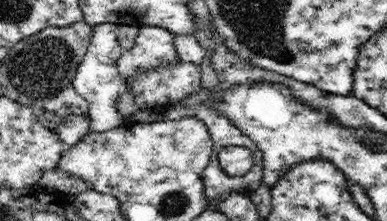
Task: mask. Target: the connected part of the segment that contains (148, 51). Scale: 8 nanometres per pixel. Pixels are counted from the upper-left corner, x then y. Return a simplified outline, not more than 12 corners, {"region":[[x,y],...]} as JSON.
{"region":[[140,28],[117,61],[126,83],[142,70],[181,63],[174,36]]}

